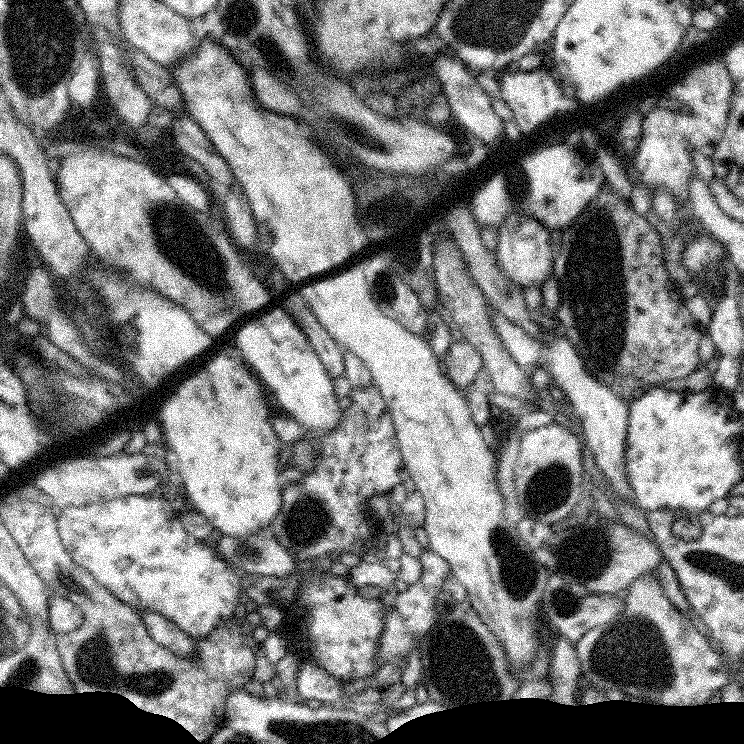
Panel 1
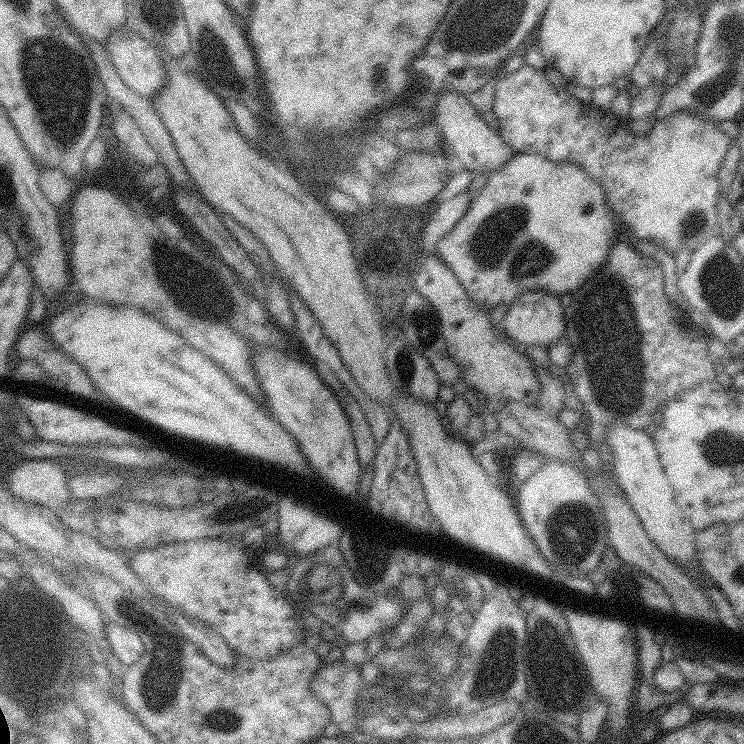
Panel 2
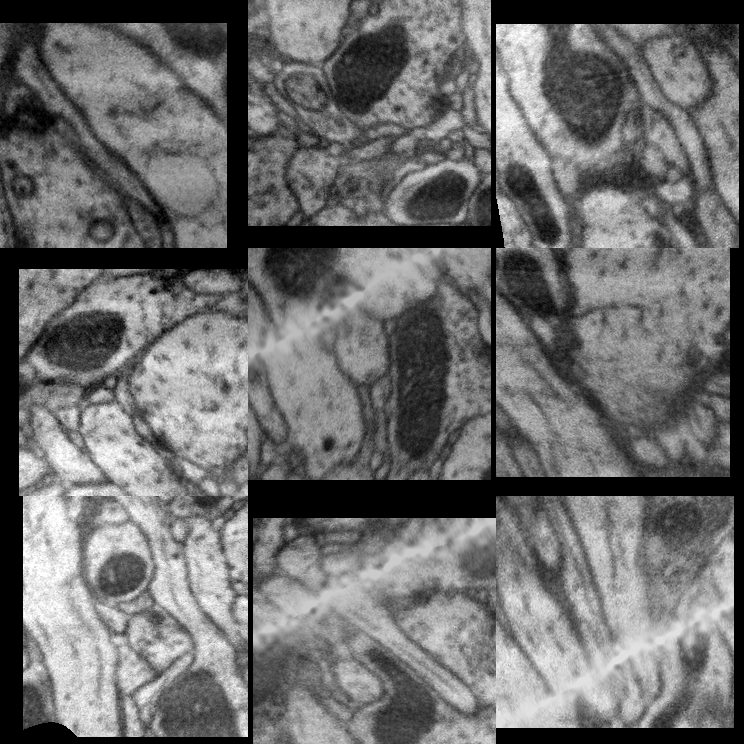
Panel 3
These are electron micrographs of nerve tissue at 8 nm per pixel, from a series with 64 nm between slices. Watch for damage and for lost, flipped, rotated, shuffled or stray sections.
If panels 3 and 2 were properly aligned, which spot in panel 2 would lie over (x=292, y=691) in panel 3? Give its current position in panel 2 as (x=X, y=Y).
(x=72, y=668)

